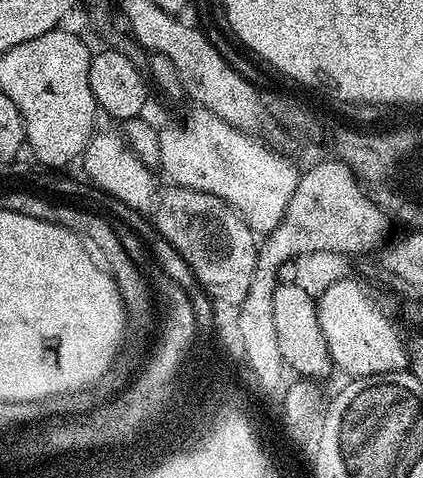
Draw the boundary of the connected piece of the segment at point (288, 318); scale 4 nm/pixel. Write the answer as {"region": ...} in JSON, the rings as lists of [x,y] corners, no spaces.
{"region":[[[279,282],[274,289],[274,326],[278,336],[279,352],[283,366],[293,367],[297,376],[313,381],[323,380],[323,375],[333,374],[330,349],[326,345],[326,337],[322,337],[322,325],[318,325],[316,299],[295,283]]]}

